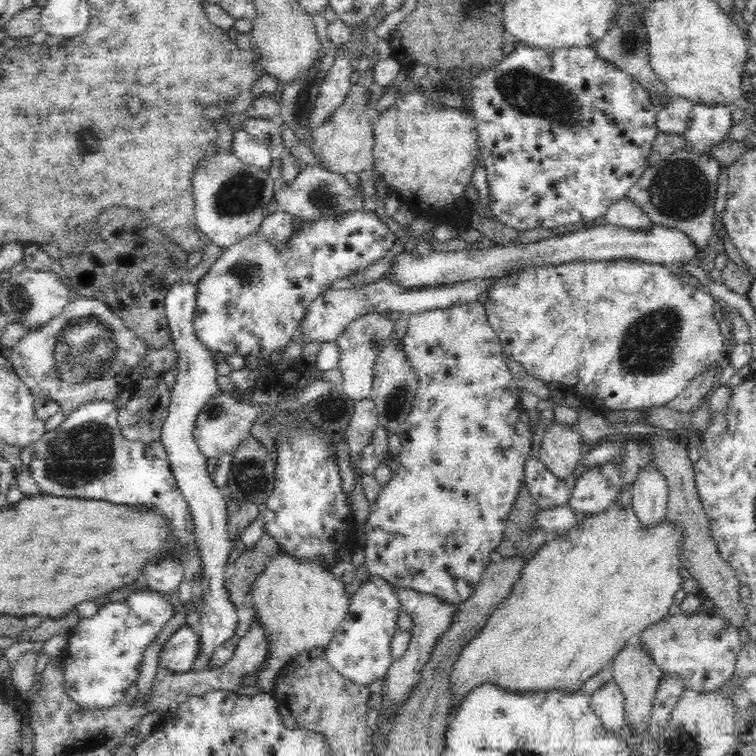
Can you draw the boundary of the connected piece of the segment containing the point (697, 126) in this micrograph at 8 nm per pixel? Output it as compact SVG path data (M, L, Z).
M698 102L693 105L691 115L693 122L686 139L690 141L690 149L698 154L710 149L714 144L725 141L726 134L732 124L733 107L724 104L708 104Z

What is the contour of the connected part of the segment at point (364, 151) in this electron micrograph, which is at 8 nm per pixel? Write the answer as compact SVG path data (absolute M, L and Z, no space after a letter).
M352 85L346 102L330 120L311 134L310 149L316 157L316 164L326 171L342 176L361 173L375 168L373 157L372 112L366 105L368 96L362 85Z

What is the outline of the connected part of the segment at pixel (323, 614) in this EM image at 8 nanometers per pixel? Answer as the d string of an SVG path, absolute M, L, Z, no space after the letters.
M287 553L267 562L250 593L260 621L266 625L269 640L269 655L264 666L257 671L256 683L265 693L270 693L274 680L286 663L302 650L328 646L342 622L350 616L352 597L346 592L346 584L334 576L330 567L316 561L302 561Z

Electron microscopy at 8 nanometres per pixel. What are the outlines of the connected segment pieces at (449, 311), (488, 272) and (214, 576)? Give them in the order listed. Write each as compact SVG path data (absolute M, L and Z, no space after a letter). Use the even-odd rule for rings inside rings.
M480 300L417 311L405 316L401 325L404 328L402 337L406 354L415 364L421 377L420 390L406 422L397 430L402 439L402 448L399 452L400 466L395 471L396 474L392 480L382 487L375 503L370 503L370 514L366 520L365 532L360 537L360 545L365 550L365 566L370 572L370 576L383 578L396 586L412 588L424 595L434 595L446 604L458 605L472 596L483 572L491 563L491 555L497 551L497 547L502 541L510 514L517 504L522 487L526 487L526 463L532 458L532 431L518 417L521 389L515 383L499 336L492 328L486 307Z
M606 223L605 225L588 225L575 233L550 237L528 245L502 244L484 249L458 251L434 251L410 253L401 252L393 257L392 266L385 274L385 282L391 286L419 291L428 287L445 287L470 280L502 277L510 268L520 266L542 266L560 264L570 260L607 261L630 259L657 266L670 264L697 264L696 256L700 254L699 246L683 230L667 226L652 225L650 228L624 228Z
M191 283L176 284L176 287L172 287L166 295L165 301L174 350L178 353L174 368L178 373L171 392L169 413L161 432L161 442L167 452L177 486L188 500L192 515L196 519L196 545L201 552L204 574L200 586L203 611L197 628L200 648L191 668L192 671L198 672L214 669L213 656L216 649L222 646L228 638L234 636L238 625L237 612L228 601L223 579L232 544L228 536L226 494L225 490L218 487L212 480L208 468L209 458L200 450L194 434L198 417L205 404L215 396L220 396L224 391L218 384L220 376L216 370L218 363L214 360L214 350L210 350L210 347L200 340L196 332L194 319L197 307L197 286Z

